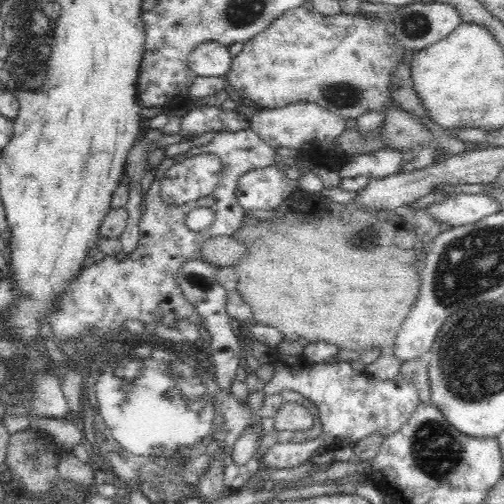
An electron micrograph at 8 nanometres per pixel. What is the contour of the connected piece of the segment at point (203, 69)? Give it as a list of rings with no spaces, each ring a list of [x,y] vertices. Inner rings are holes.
[[[206,41],[189,54],[187,63],[196,76],[225,76],[230,70],[232,56],[222,43]]]

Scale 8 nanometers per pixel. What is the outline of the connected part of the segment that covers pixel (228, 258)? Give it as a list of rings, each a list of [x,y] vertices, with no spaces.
[[[220,236],[202,244],[202,261],[211,264],[212,267],[229,267],[242,260],[247,252],[244,243],[232,236]]]

